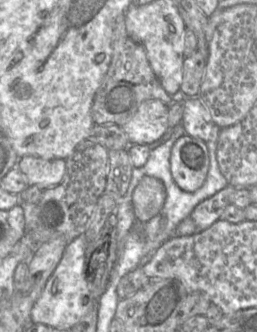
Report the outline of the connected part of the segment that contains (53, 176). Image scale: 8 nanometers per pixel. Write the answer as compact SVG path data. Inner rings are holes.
M27 155L19 158L17 167L26 176L29 186L37 186L43 191L62 182L66 172L66 161L46 160Z

